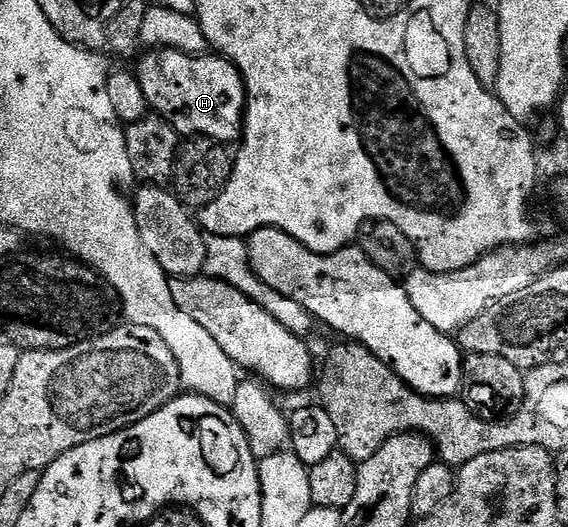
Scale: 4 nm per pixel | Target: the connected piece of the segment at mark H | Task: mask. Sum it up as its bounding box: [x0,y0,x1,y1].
[136,47,246,143]

